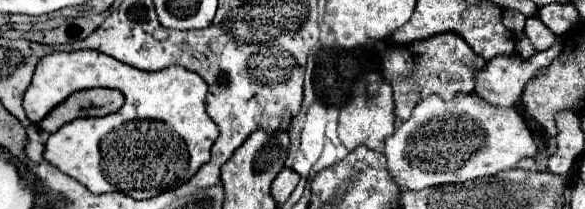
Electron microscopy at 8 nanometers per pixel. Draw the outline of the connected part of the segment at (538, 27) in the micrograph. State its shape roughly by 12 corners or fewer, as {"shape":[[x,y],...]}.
{"shape":[[528,17],[526,37],[536,51],[544,51],[556,35],[538,19]]}

